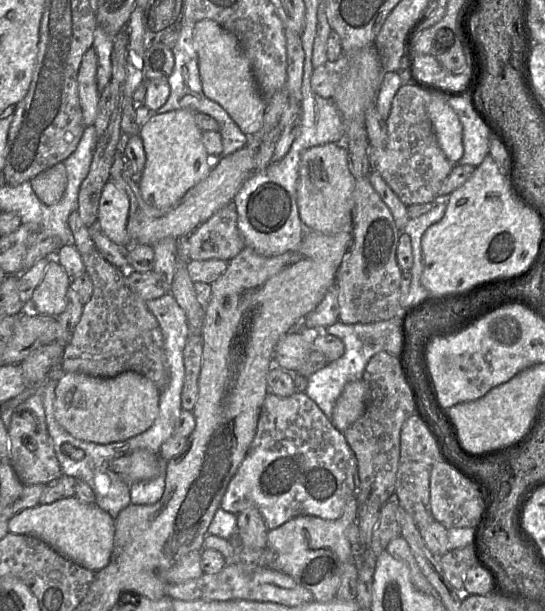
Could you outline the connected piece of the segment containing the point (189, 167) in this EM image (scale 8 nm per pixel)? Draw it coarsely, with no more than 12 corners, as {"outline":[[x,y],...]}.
{"outline":[[195,113],[140,127],[144,201],[175,206],[213,167]]}

